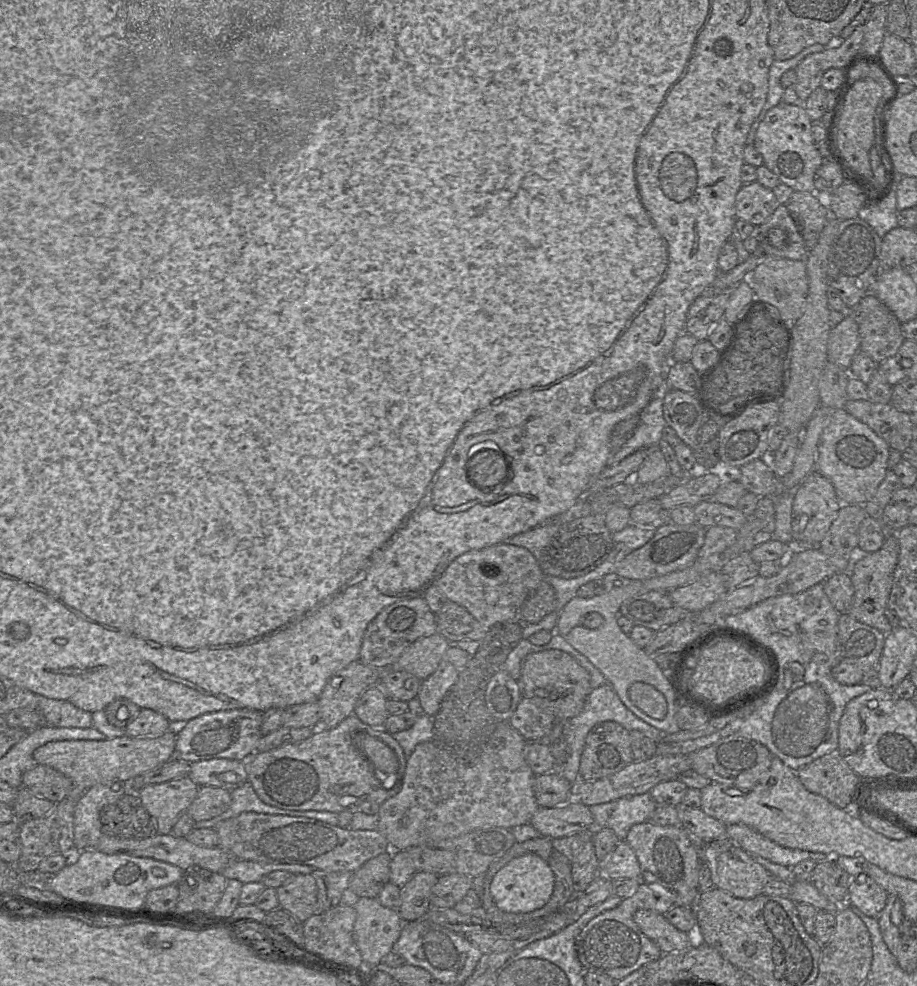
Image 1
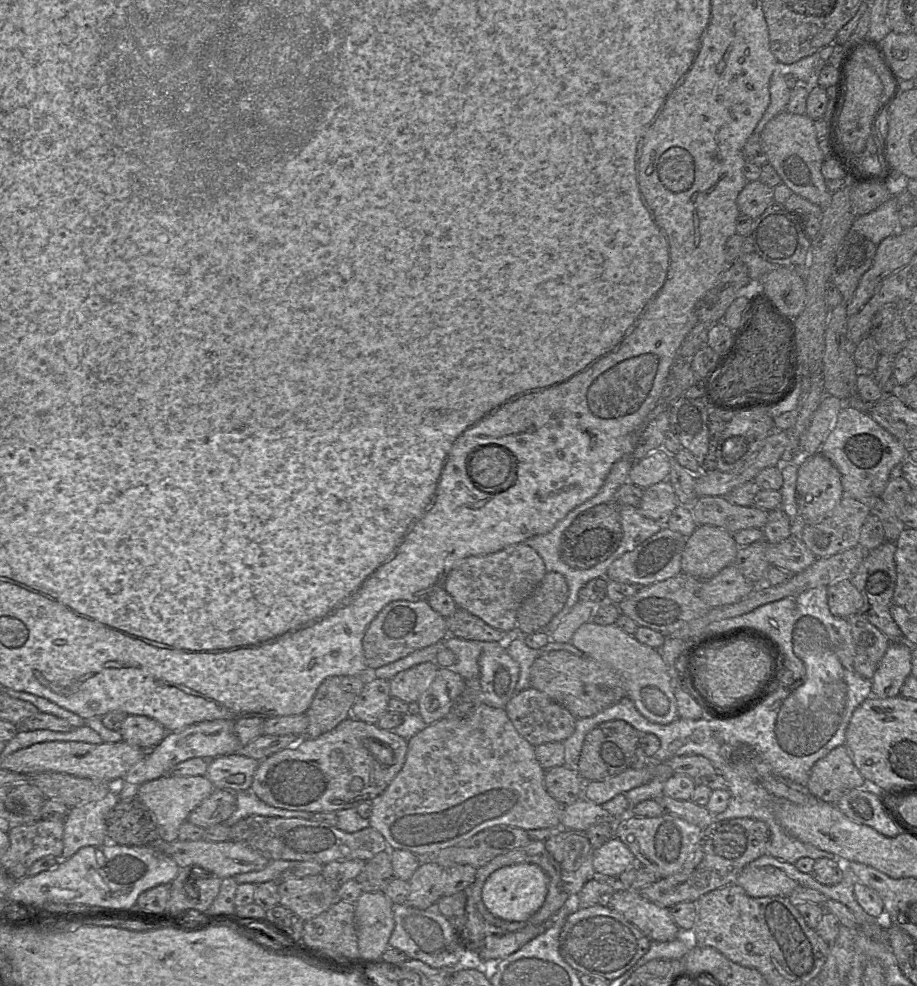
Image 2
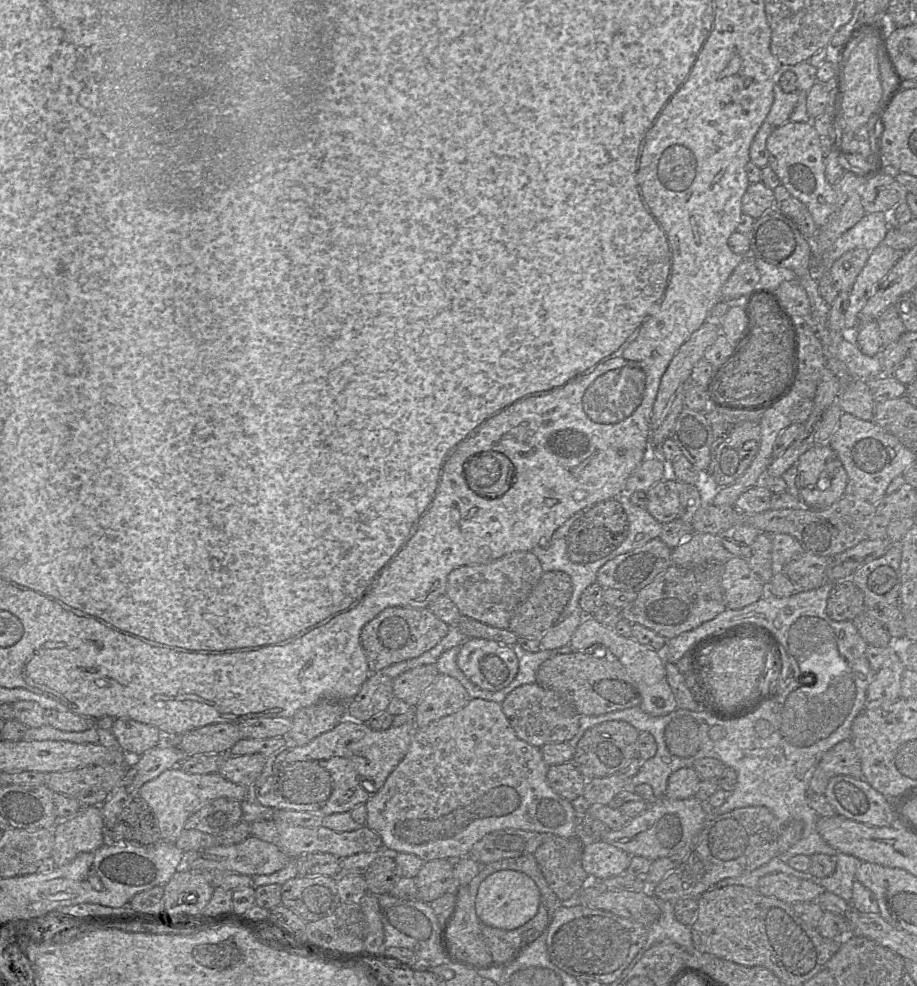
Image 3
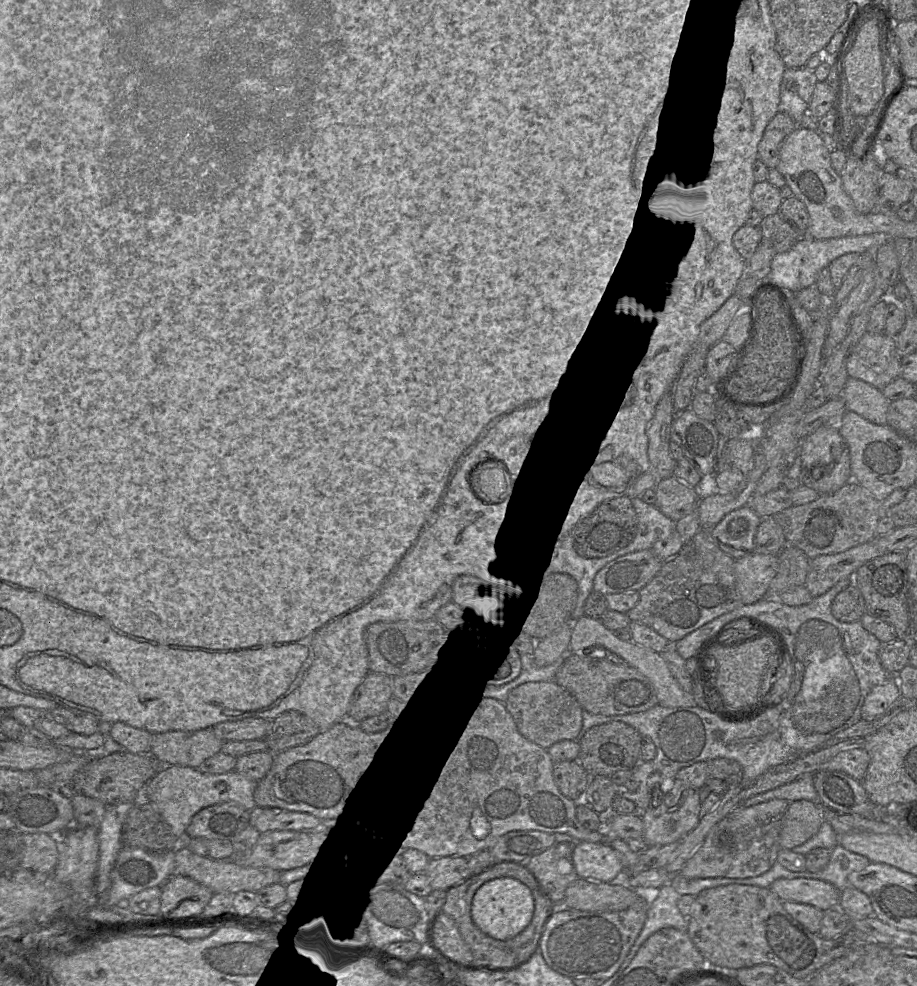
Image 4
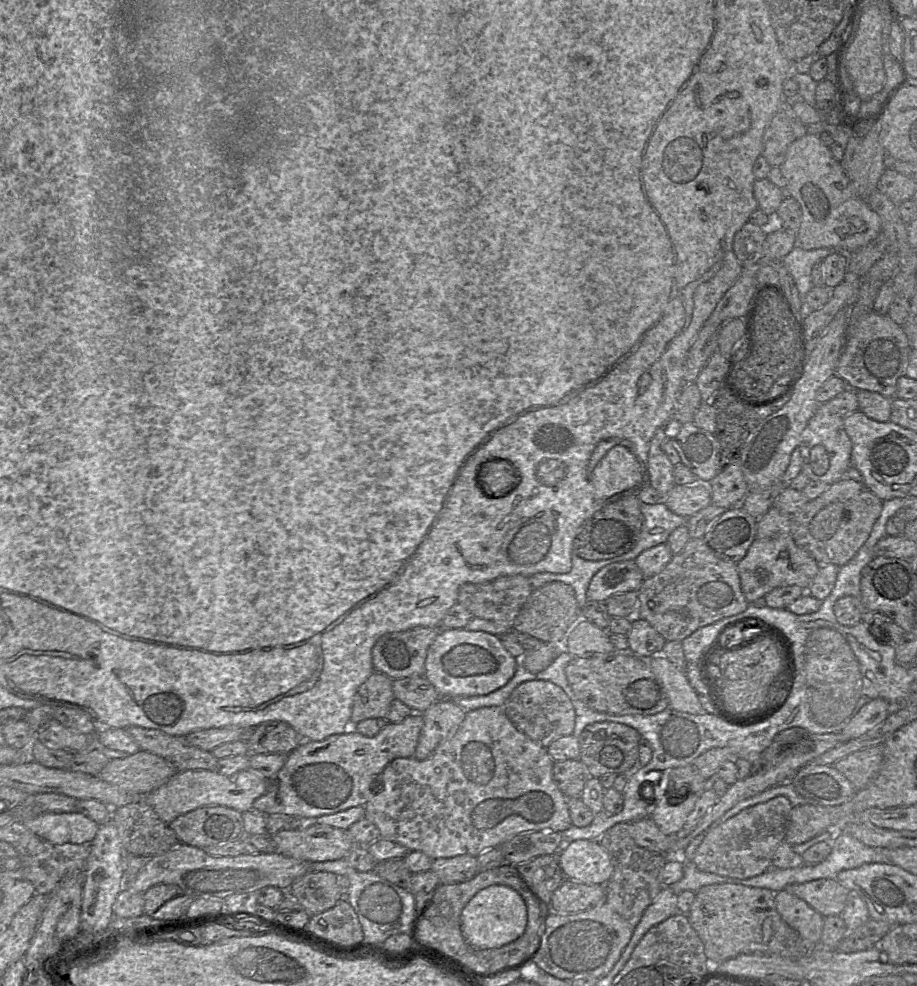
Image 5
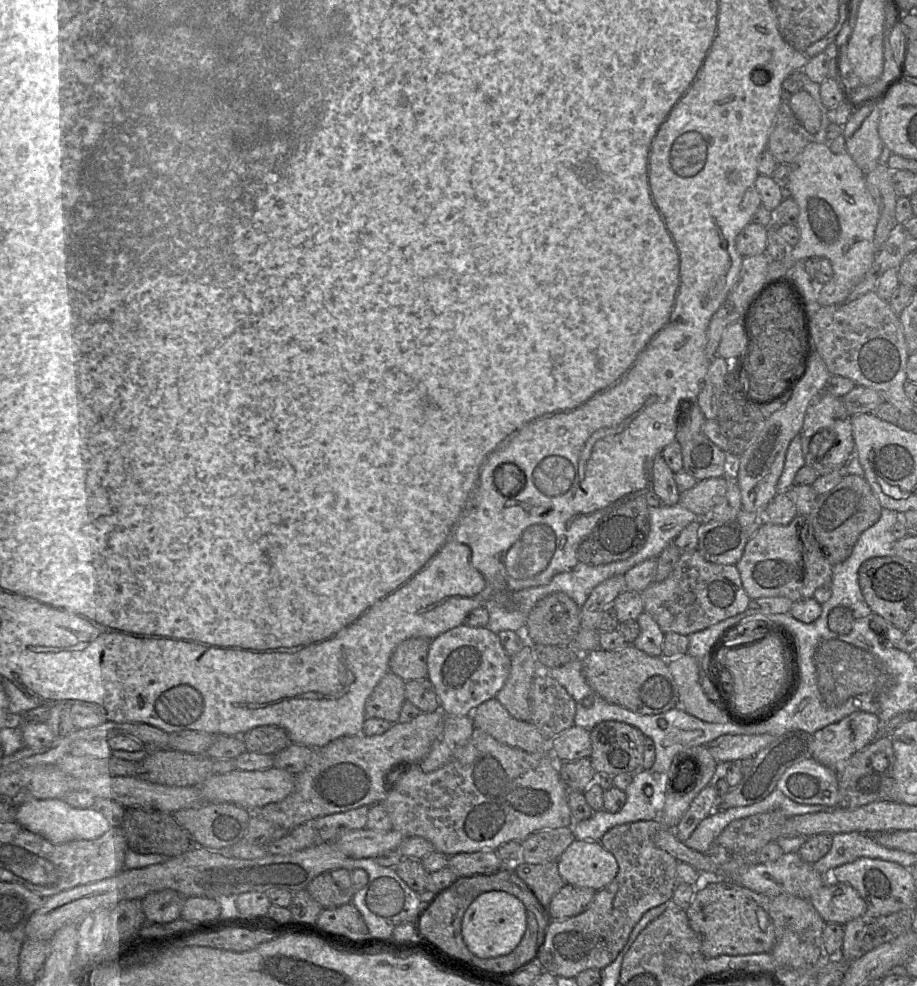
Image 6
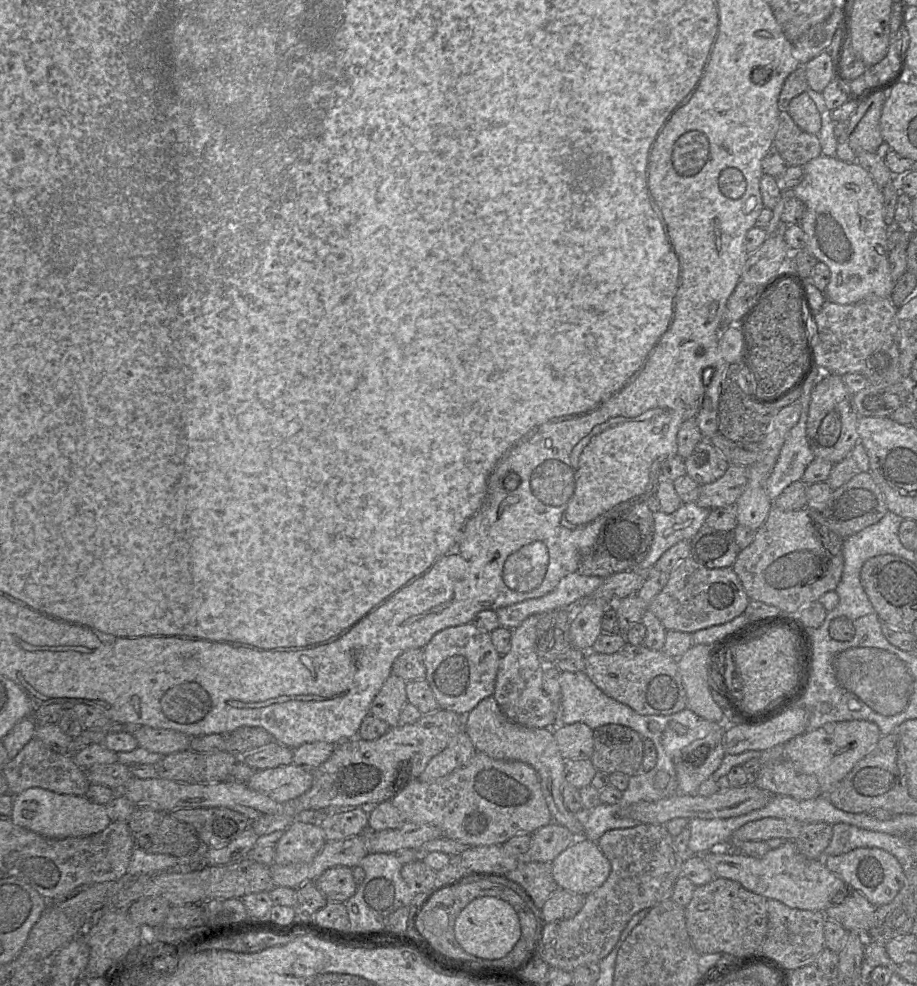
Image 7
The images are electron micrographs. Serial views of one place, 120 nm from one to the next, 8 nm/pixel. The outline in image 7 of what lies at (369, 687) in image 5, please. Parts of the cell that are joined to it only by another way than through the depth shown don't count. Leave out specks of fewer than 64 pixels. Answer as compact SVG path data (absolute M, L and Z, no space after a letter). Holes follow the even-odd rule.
M391 673L372 701L370 715L385 721L390 728L398 726L403 706L408 702L405 687L406 681Z

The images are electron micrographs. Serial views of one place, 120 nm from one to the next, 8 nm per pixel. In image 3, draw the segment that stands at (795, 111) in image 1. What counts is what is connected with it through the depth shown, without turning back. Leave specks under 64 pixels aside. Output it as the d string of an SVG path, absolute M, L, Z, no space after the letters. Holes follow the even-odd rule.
M788 121L773 129L766 146L769 152L768 165L777 174L781 184L808 208L817 228L822 227L836 208L836 193L825 176L824 153L813 123Z

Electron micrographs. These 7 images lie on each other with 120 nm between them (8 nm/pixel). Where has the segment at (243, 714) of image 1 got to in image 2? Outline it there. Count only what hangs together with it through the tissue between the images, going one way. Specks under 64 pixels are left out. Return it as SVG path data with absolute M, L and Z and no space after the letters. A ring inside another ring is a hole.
M214 720L196 723L181 731L167 732L164 739L154 748L146 751L144 758L122 778L109 783L109 791L118 794L120 800L137 797L139 786L167 775L180 762L191 758L216 758L239 754L243 745L235 733L235 721Z

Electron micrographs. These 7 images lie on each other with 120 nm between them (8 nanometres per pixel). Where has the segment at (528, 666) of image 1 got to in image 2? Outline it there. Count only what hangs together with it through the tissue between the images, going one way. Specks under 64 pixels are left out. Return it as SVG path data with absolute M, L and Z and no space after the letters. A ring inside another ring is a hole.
M551 651L537 658L531 667L530 687L564 706L575 718L586 718L627 697L624 683L610 665L568 651Z

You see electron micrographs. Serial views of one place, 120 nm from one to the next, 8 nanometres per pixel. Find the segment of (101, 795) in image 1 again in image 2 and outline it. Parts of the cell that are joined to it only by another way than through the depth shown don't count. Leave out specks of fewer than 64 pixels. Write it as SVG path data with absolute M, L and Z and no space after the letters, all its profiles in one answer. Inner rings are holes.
M109 791L100 800L70 808L64 820L61 859L70 858L82 847L105 845L107 843L105 819L119 801L118 794Z

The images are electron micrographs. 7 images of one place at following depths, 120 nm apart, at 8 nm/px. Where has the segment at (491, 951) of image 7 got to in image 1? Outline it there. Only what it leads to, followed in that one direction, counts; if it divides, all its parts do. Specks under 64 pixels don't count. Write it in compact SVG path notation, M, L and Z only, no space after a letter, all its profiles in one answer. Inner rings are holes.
M527 853L509 861L494 875L490 884L490 894L501 911L528 913L542 908L548 902L554 884L555 878L549 864L540 856Z

